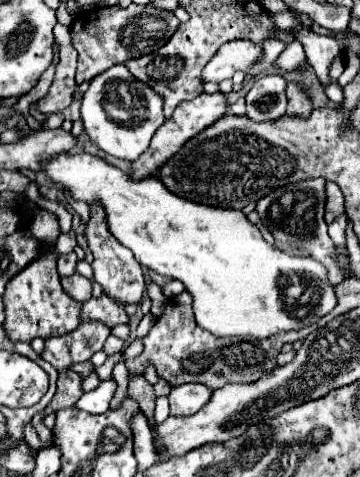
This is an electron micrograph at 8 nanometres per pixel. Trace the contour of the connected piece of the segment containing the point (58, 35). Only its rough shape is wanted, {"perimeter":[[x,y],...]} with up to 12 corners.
{"perimeter":[[56,25],[60,47],[54,83],[36,103],[44,115],[64,111],[74,101],[78,53],[70,29]]}

